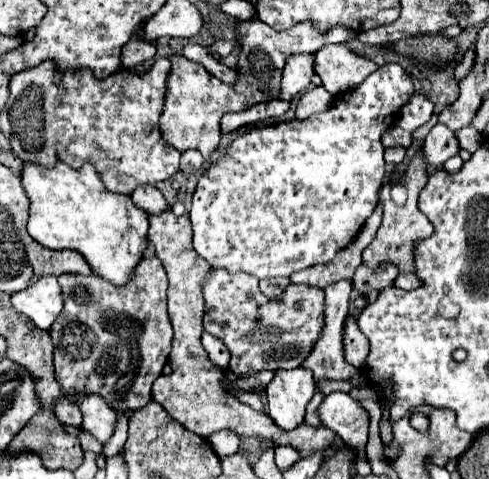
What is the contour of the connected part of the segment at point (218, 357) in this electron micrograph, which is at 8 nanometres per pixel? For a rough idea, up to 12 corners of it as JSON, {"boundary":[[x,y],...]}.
{"boundary":[[201,335],[203,349],[213,365],[227,365],[227,347],[209,335]]}

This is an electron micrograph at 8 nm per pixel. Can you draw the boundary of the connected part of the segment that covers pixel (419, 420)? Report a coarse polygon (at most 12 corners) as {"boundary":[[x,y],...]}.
{"boundary":[[411,413],[409,423],[413,429],[427,433],[429,417],[423,413]]}

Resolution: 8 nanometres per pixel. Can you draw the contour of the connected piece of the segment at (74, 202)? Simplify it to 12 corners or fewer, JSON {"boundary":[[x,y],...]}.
{"boundary":[[29,163],[27,233],[127,283],[147,211],[95,167]]}

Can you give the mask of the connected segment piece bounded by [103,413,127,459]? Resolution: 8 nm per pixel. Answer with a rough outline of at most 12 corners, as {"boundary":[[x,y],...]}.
{"boundary":[[119,413],[113,437],[103,445],[107,459],[119,455],[127,439],[127,417]]}

